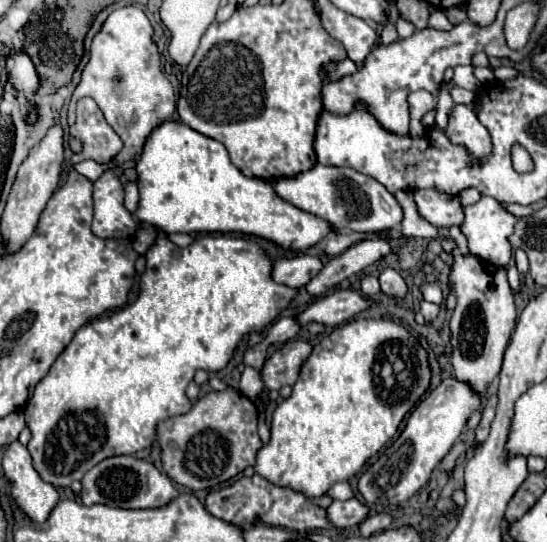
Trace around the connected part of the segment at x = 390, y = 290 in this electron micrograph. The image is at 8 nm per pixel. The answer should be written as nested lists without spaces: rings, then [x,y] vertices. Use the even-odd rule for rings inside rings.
[[[383,269],[381,275],[379,275],[379,283],[381,283],[381,293],[387,295],[387,297],[403,299],[405,293],[407,293],[407,283],[393,269]]]

